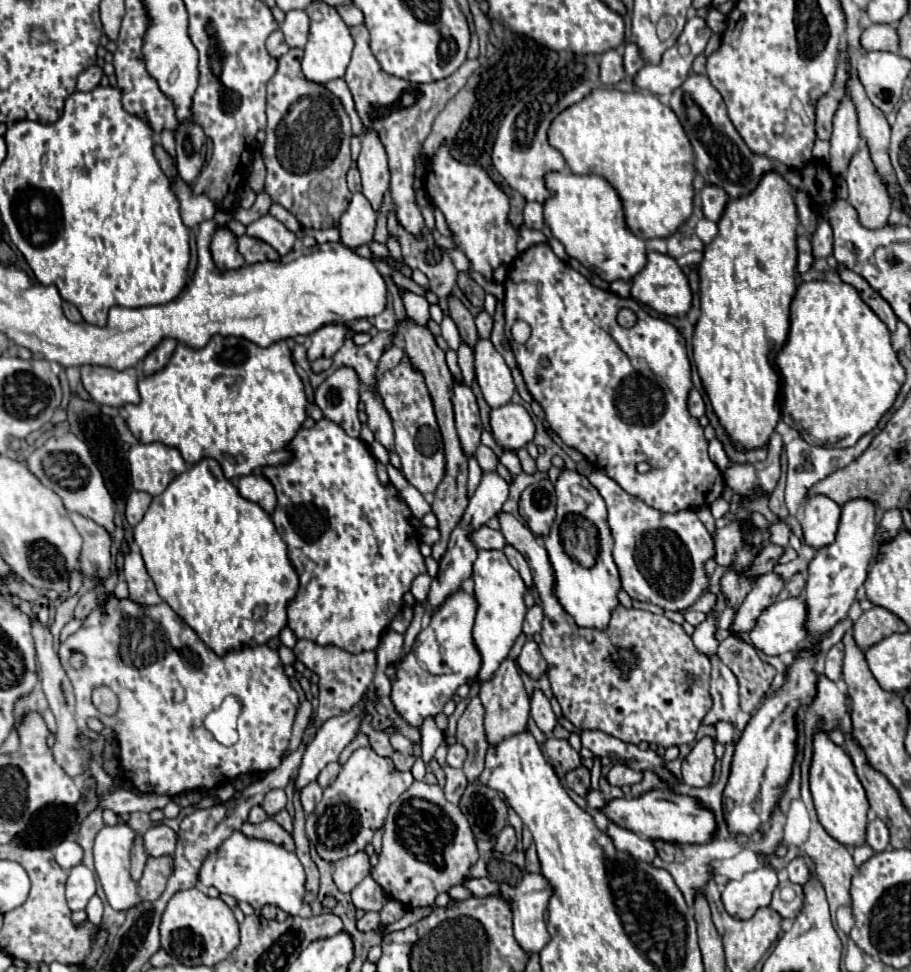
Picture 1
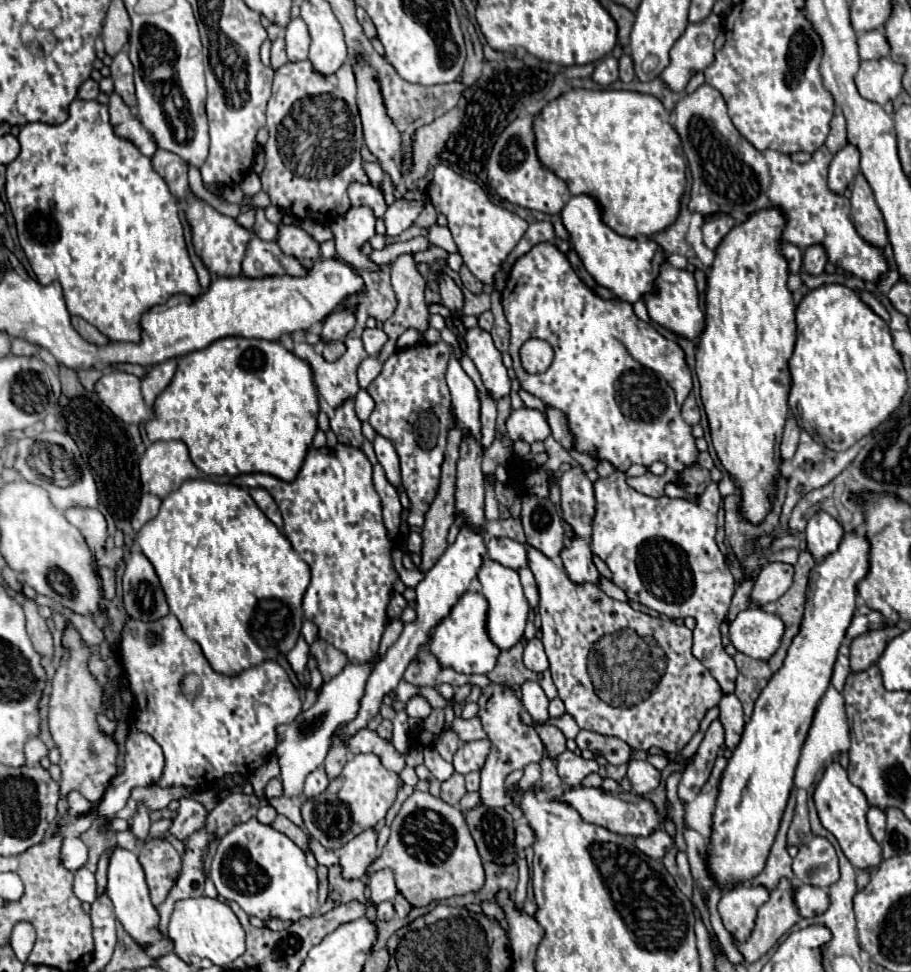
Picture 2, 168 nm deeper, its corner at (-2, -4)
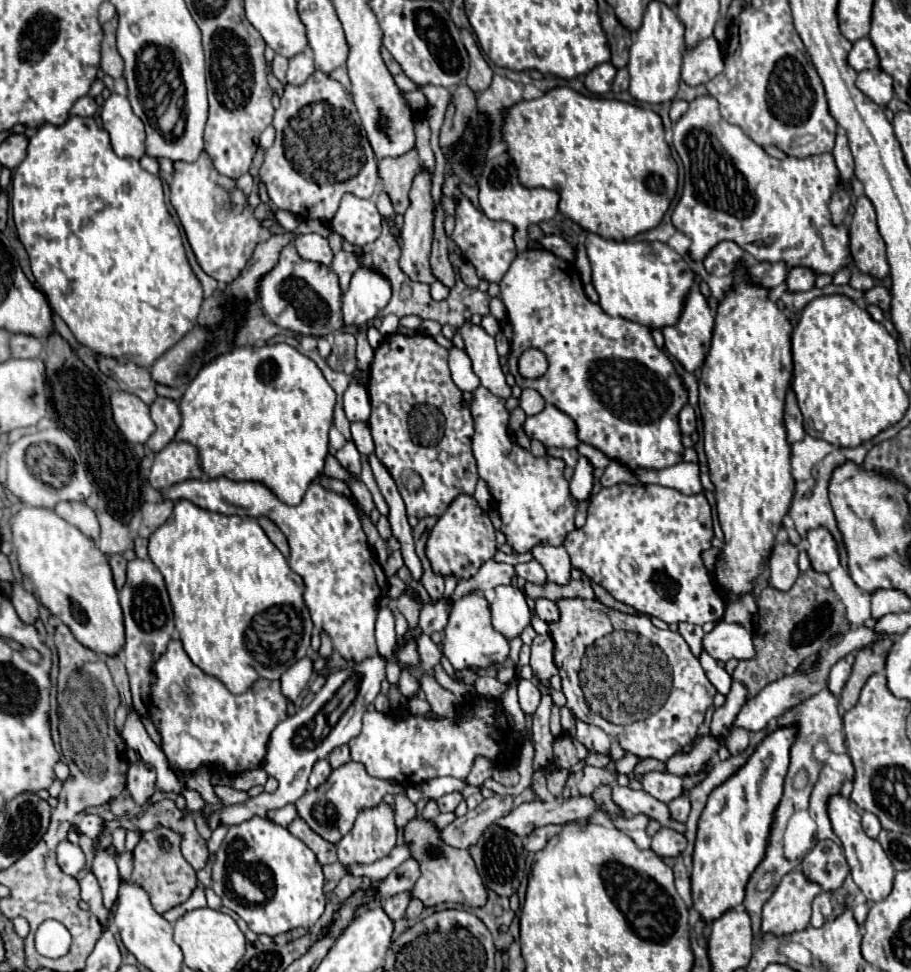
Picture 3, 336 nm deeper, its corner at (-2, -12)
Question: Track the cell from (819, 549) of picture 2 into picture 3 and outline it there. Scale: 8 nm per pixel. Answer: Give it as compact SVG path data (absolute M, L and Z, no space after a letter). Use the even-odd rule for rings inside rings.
M811 529L807 533L807 547L807 555L815 571L829 573L839 565L839 547L827 529Z

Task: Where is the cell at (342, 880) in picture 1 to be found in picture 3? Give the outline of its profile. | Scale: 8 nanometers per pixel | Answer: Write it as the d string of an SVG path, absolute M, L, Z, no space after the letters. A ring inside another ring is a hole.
M381 803L375 809L361 811L355 827L337 843L339 863L373 863L395 847L397 829L393 811Z

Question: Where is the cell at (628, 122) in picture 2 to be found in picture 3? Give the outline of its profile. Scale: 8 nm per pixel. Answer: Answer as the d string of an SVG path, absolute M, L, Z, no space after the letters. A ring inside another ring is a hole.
M555 87L539 99L511 107L503 139L511 161L519 169L519 181L525 187L555 189L561 195L559 211L603 239L621 241L655 229L677 193L677 163L665 141L661 117L651 109L617 99L585 97L569 87Z

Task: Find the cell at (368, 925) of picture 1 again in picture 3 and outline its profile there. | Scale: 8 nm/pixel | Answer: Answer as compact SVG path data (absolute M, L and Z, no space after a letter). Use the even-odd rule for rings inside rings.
M399 893L399 895L391 897L391 899L387 899L387 901L383 903L383 909L385 909L385 913L391 917L391 921L399 921L399 919L403 919L403 915L405 915L407 903L409 903L409 893Z

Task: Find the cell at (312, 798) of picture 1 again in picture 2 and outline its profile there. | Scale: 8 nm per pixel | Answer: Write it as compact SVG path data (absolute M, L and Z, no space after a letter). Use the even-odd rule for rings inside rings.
M317 767L315 771L311 771L311 773L307 775L303 793L305 793L305 797L315 797L315 795L319 795L323 789L327 789L327 785L329 785L329 779L327 779L325 769L323 769L323 767Z

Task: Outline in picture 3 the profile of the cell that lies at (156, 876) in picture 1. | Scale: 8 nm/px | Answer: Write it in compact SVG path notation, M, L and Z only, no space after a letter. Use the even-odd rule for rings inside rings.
M159 827L159 829L153 829L153 831L143 833L141 841L137 843L137 847L133 851L135 867L133 867L131 881L139 883L149 893L151 903L153 903L153 909L157 913L161 913L161 915L165 911L181 905L183 901L187 901L187 897L191 895L191 891L197 887L195 871L183 859L181 851L179 851L179 843L181 843L181 837L175 831L165 829L165 827ZM163 841L169 843L169 849L163 849Z

